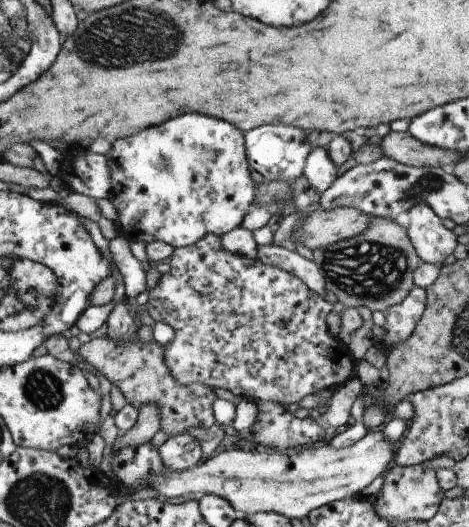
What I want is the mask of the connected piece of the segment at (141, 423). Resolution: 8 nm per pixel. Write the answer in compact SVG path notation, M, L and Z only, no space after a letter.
M151 403L149 407L143 407L139 411L140 417L137 424L113 443L116 451L119 449L123 451L127 447L141 447L143 443L149 443L159 433L159 430L162 430L161 413L157 405Z

